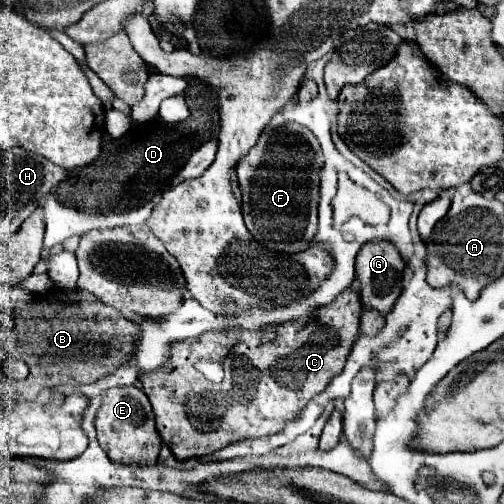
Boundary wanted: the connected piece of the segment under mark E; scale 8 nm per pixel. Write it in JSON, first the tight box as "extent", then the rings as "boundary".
{"extent":[96,386,162,464],"boundary":[[[116,386],[108,388],[102,394],[102,404],[98,408],[96,420],[96,434],[102,450],[114,462],[124,464],[156,464],[158,452],[162,446],[162,438],[154,426],[154,412],[146,398],[146,394],[138,386]]]}

